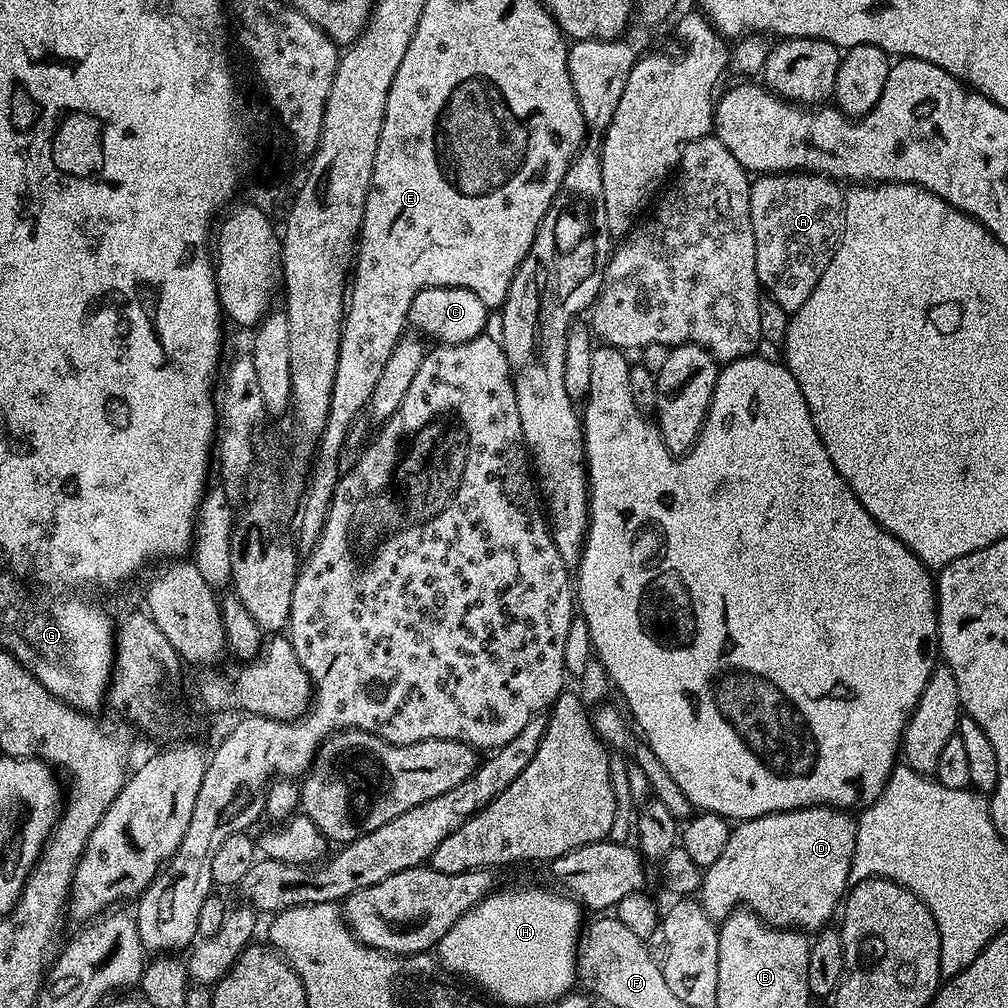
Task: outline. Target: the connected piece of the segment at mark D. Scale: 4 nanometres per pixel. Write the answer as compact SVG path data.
M813 806L811 808L799 808L798 810L790 810L789 812L771 812L765 816L759 816L753 820L739 821L731 829L728 835L726 847L722 850L722 854L718 854L718 858L712 865L704 869L704 880L700 884L698 899L700 905L706 910L706 914L717 922L726 919L731 912L743 906L749 912L759 916L765 924L771 924L773 928L795 928L797 930L819 930L829 923L828 920L832 915L837 915L838 909L841 907L842 901L845 899L846 893L850 887L848 875L850 874L850 866L854 858L854 842L856 841L856 820L853 819L847 811L839 808L829 808L827 806Z

